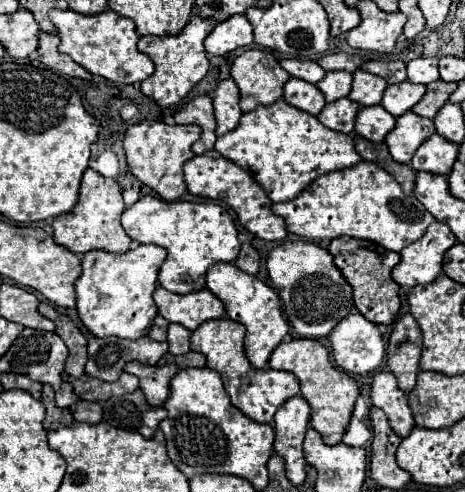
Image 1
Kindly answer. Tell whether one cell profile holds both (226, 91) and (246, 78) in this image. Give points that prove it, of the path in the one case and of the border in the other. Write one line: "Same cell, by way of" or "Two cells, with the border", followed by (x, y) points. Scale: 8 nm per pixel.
Two cells, with the border (230, 77), (233, 78), (233, 80), (235, 80), (235, 82), (237, 83), (240, 92), (239, 106), (241, 107), (242, 113)

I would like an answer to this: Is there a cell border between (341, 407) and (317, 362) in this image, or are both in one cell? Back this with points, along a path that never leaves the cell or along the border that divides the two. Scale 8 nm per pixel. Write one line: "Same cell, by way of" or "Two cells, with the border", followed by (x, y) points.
Same cell, by way of (339, 404)

